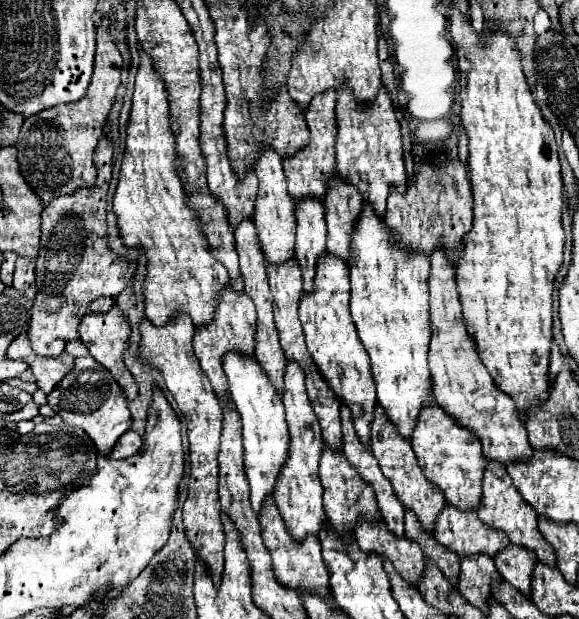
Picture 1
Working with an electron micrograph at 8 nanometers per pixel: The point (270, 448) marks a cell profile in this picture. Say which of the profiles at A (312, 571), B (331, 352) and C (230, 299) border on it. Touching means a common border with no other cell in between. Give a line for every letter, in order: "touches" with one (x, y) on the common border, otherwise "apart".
A: touches (262, 502)
B: apart
C: touches (224, 372)

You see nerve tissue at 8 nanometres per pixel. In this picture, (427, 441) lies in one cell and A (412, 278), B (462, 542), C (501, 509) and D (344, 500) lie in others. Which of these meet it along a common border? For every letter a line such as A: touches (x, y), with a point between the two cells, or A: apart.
A: touches (419, 413)
B: touches (459, 507)
C: touches (481, 484)
D: apart

